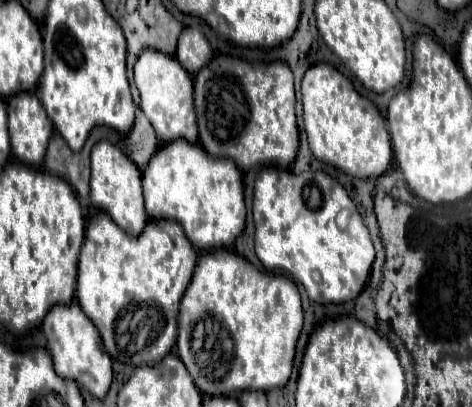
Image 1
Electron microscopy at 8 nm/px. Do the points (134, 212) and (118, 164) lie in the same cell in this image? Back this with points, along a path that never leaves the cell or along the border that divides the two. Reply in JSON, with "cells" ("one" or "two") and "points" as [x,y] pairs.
{"cells":"one","points":[[125,188]]}

